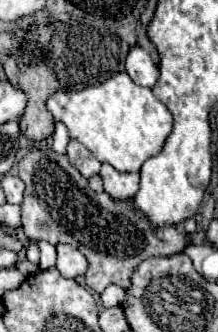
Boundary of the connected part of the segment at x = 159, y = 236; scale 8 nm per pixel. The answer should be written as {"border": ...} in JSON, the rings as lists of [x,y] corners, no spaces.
{"border":[[[33,150],[21,158],[17,164],[19,178],[25,182],[25,198],[21,204],[21,222],[25,236],[29,240],[47,240],[51,244],[71,244],[77,250],[85,254],[89,260],[89,270],[85,274],[85,284],[97,294],[101,294],[109,284],[117,284],[121,288],[129,286],[129,274],[135,270],[135,266],[143,258],[151,256],[171,256],[177,252],[183,252],[191,242],[189,234],[179,226],[153,226],[147,216],[135,206],[135,202],[129,200],[115,200],[107,192],[93,192],[89,186],[89,180],[69,162],[69,158],[63,154],[55,154],[53,150]]]}

